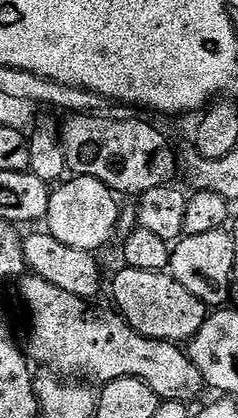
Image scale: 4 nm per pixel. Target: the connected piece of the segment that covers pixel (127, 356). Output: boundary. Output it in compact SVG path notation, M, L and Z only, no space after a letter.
M25 274L21 277L19 281L19 287L21 287L21 296L25 299L25 308L29 311L29 320L33 323L33 336L37 339L37 344L42 348L43 351L49 352L49 356L53 360L58 360L61 364L66 364L67 367L73 368L77 363L81 363L81 372L86 381L94 382L93 380L98 380L98 385L104 386L110 384L112 380L118 380L124 376L134 376L139 378L143 382L147 382L147 386L151 386L151 390L155 390L155 394L161 397L162 400L179 400L182 402L193 402L193 399L200 394L201 388L203 389L203 381L201 379L201 372L196 366L191 362L188 351L182 350L181 352L176 343L170 342L168 340L152 340L147 338L143 334L139 334L135 329L132 328L130 324L125 321L122 316L120 316L116 311L110 310L110 312L96 312L95 309L89 308L90 306L86 301L80 300L75 294L67 294L65 290L59 290L59 286L51 286L49 282L43 278L32 274Z

